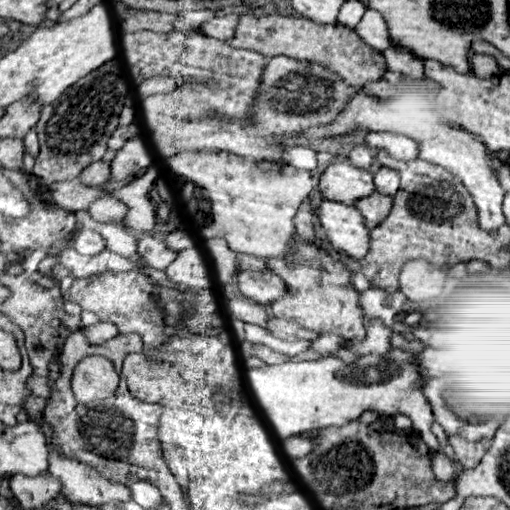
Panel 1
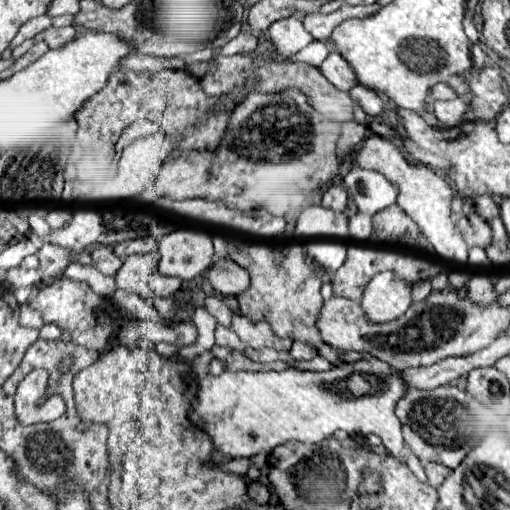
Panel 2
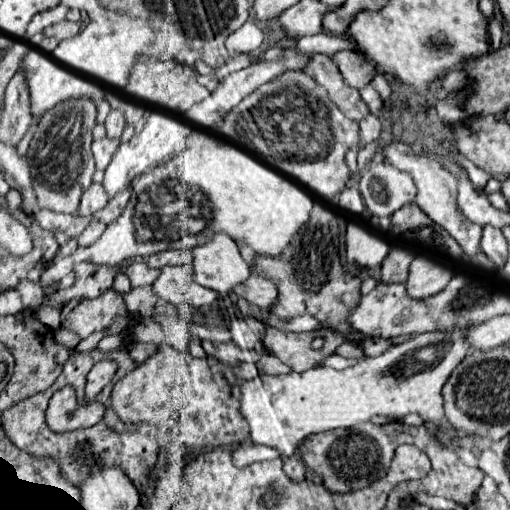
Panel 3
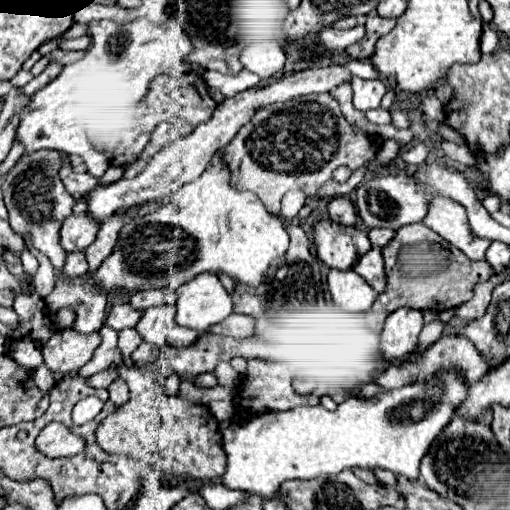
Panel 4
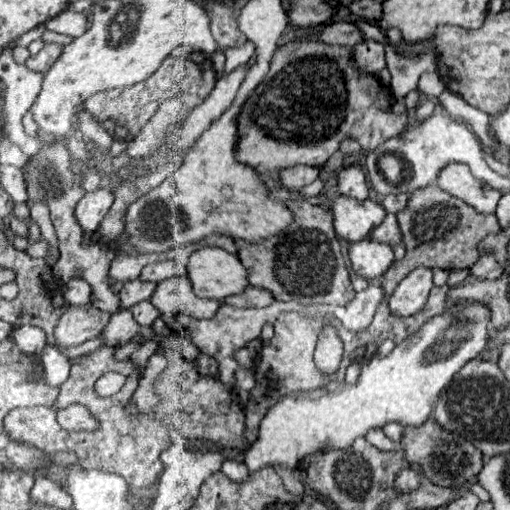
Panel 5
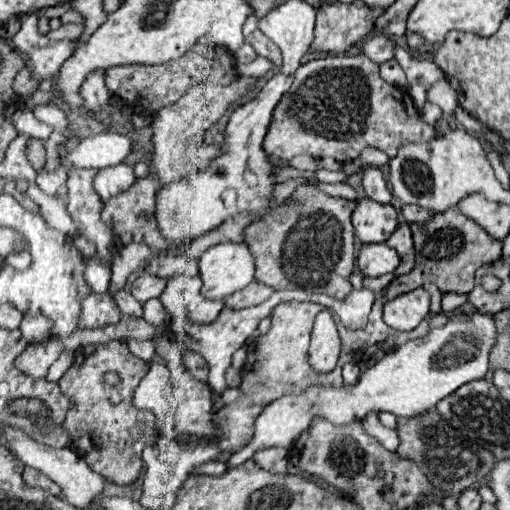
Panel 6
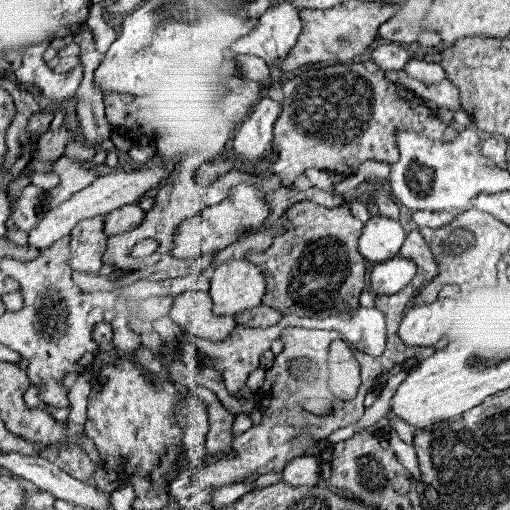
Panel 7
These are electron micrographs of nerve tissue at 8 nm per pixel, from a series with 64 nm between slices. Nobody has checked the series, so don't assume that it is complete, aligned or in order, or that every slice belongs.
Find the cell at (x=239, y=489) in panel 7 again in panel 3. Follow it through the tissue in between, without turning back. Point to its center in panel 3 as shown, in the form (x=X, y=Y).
(x=243, y=456)

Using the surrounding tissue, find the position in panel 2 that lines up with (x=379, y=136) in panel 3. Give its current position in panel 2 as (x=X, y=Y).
(x=368, y=139)

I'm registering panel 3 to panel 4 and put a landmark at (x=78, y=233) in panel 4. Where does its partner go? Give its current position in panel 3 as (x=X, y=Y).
(x=102, y=198)

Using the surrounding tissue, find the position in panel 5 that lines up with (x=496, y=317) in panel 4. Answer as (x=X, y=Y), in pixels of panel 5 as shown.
(x=508, y=277)

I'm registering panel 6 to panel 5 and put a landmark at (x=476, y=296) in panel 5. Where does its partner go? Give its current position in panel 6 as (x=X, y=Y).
(x=470, y=324)

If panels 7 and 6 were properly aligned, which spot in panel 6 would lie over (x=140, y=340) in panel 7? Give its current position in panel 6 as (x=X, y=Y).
(x=133, y=319)

